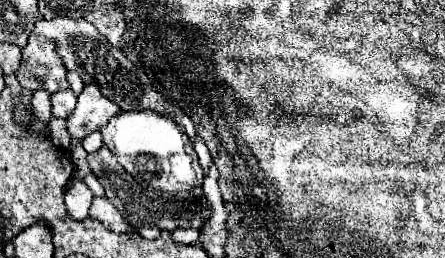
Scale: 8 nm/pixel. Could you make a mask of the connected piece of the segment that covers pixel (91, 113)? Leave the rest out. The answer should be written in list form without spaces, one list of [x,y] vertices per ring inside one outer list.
[[[86,84],[82,94],[78,96],[78,104],[66,118],[66,128],[70,132],[70,142],[78,144],[88,134],[100,130],[108,124],[108,120],[118,114],[120,108],[102,96],[96,84]]]

